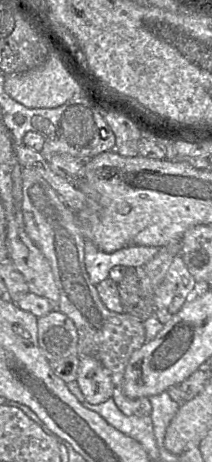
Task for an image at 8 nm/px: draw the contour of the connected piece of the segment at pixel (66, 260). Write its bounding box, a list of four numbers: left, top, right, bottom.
[21,167,152,416]

